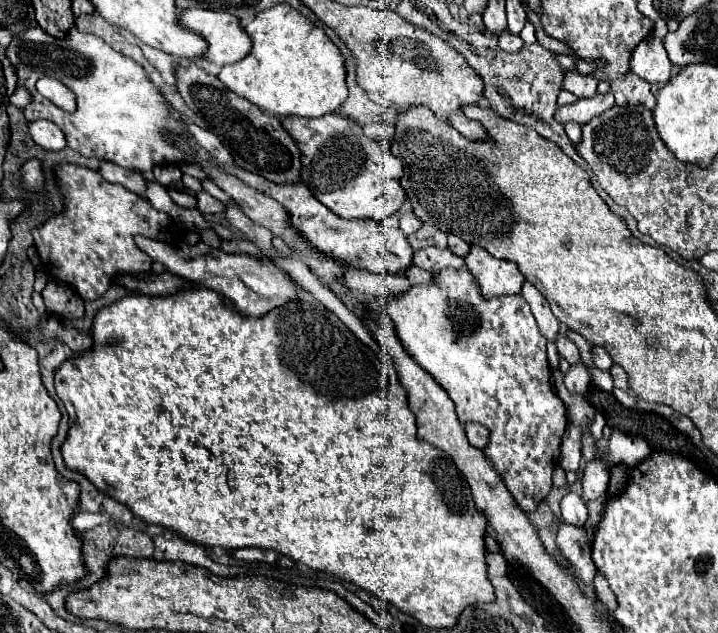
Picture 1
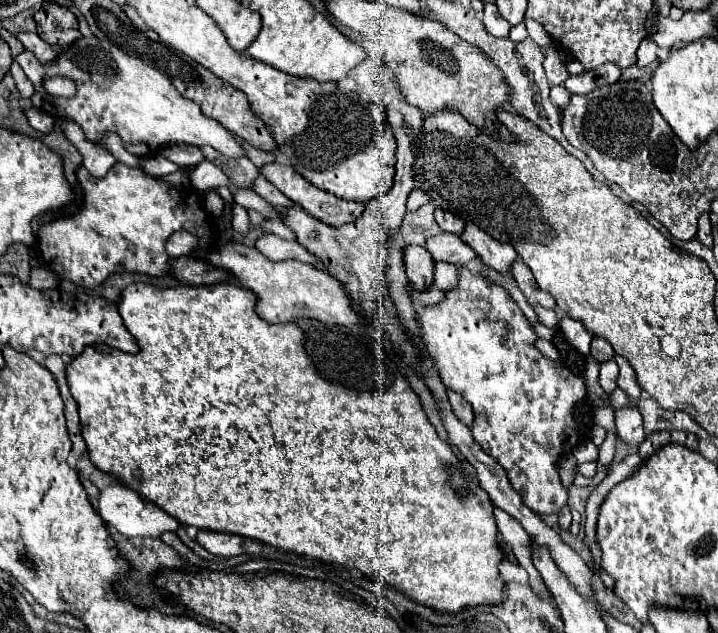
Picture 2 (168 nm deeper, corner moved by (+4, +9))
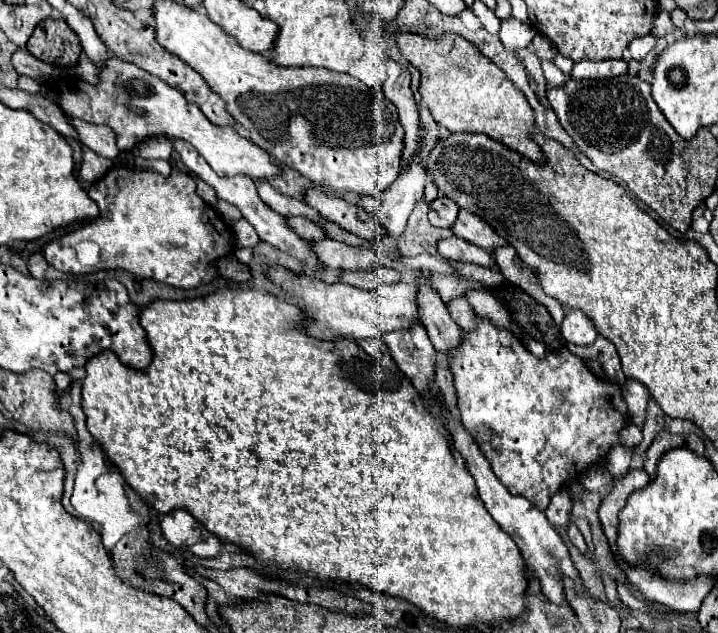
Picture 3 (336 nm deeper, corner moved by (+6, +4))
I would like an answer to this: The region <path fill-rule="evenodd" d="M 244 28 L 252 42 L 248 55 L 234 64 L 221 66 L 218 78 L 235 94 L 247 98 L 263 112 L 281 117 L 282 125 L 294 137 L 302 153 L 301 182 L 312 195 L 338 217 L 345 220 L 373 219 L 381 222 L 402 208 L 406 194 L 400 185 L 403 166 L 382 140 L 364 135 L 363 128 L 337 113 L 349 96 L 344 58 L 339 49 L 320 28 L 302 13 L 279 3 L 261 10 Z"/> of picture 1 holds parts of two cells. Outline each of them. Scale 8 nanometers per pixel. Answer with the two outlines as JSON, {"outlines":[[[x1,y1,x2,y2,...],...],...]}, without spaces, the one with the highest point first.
{"outlines":[[[279,3,276,6,261,10,244,28,252,42,248,55,234,64,221,66,218,78,235,94,247,98,263,112,279,117,321,118,326,114,337,112,349,96,347,90,344,58,339,49,320,28,316,27,302,13]],[[337,112,310,119,281,117,281,121,302,153,301,182,338,217,381,222,402,208,406,200,400,185,403,166,382,140,368,138,361,126]]]}

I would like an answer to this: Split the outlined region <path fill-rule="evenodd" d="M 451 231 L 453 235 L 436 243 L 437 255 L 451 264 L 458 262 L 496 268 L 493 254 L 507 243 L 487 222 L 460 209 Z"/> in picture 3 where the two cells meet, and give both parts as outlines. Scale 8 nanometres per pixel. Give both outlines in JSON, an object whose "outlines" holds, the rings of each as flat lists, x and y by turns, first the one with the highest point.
{"outlines":[[[460,209,456,223,452,225,453,235,462,238,481,250,493,255,499,247,507,245,504,238,498,235,487,222,481,221,480,217]],[[456,235,439,240,436,243,436,248,437,255,440,255,451,264,458,262,496,268,493,255,490,255,486,250,481,250,478,246,466,242,462,238,456,237]]]}

